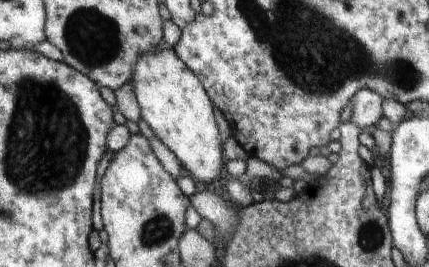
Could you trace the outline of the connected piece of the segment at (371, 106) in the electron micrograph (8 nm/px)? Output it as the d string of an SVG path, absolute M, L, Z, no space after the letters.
M362 89L350 101L352 105L350 121L354 121L354 125L358 125L363 132L367 127L376 126L383 117L382 103L384 99L378 93L370 89Z

